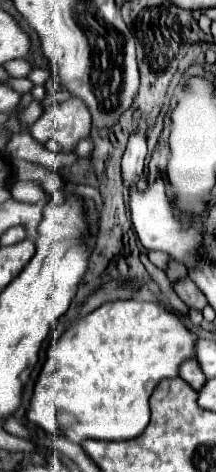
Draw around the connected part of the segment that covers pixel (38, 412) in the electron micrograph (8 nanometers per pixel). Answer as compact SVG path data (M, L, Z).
M114 300L106 302L94 312L74 320L62 332L48 352L48 360L38 374L26 418L50 432L50 420L58 422L62 432L74 432L80 438L94 440L132 440L140 436L150 422L148 398L164 378L178 376L182 360L194 356L194 336L180 322L180 318L154 302Z

